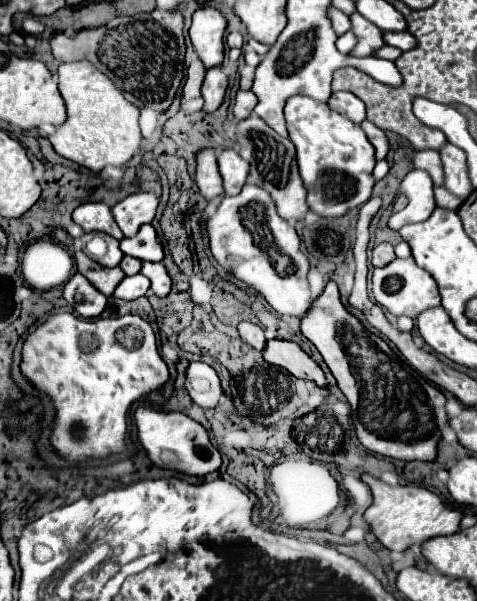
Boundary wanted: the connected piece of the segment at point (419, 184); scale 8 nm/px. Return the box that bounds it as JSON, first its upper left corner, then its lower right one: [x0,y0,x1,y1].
[388,170,437,231]

